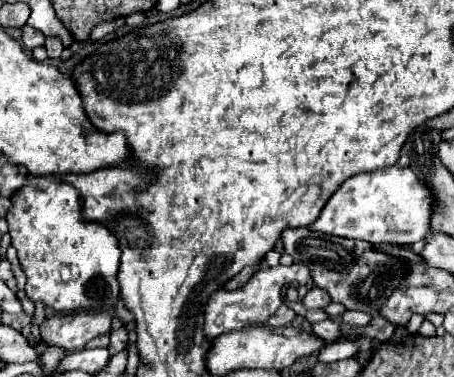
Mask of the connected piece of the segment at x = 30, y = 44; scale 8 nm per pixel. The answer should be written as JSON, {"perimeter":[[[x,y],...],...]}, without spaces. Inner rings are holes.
{"perimeter":[[[23,26],[23,44],[25,44],[29,50],[33,50],[33,48],[45,44],[45,36],[43,36],[39,30],[31,28],[31,26]]]}

